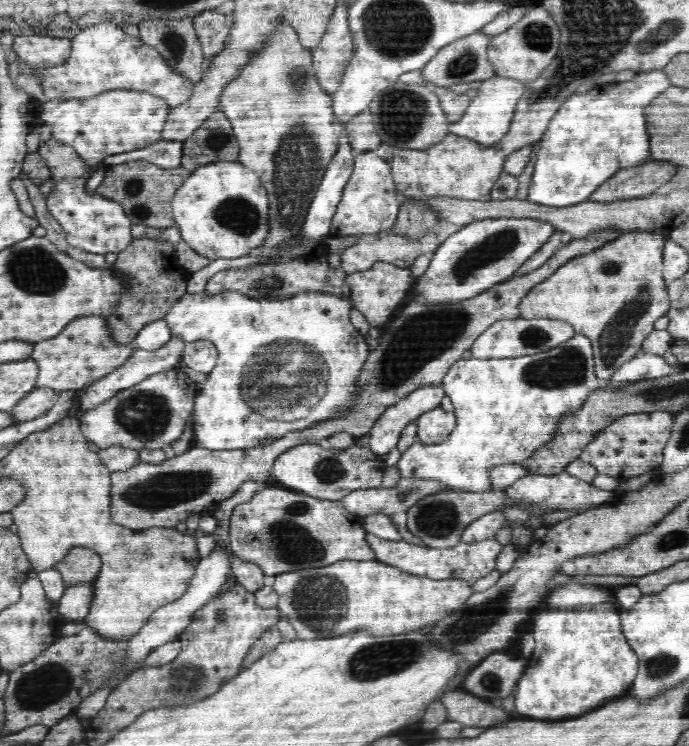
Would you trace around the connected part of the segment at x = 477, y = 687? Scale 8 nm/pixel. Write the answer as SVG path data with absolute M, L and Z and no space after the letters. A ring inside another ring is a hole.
M502 652L486 655L477 665L468 672L464 680L464 688L486 700L494 698L506 698L514 694L514 686L517 685L524 668L528 664L528 658L510 658Z

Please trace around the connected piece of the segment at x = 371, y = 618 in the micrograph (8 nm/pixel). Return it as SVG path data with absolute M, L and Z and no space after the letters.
M346 559L274 578L273 588L279 597L276 607L294 627L297 639L307 641L351 633L390 637L426 630L466 603L475 593L465 581L418 577L377 559Z

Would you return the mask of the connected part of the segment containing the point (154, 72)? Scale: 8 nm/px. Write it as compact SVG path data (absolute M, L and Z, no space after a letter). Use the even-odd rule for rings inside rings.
M99 22L83 28L71 38L70 56L58 66L32 69L40 77L45 101L70 98L90 98L108 90L138 90L160 95L170 108L187 103L194 92L195 83L183 75L149 43L132 37L115 22Z

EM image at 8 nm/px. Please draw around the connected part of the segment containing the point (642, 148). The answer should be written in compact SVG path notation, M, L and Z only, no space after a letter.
M647 70L636 74L631 80L625 81L612 78L612 82L596 84L594 90L570 96L562 104L554 118L550 120L546 132L539 140L538 154L535 156L534 172L527 190L528 200L539 205L564 207L588 201L590 195L619 170L626 167L654 162L648 157L650 151L647 136L646 120L642 119L644 108L650 105L660 93L672 87L664 70Z

